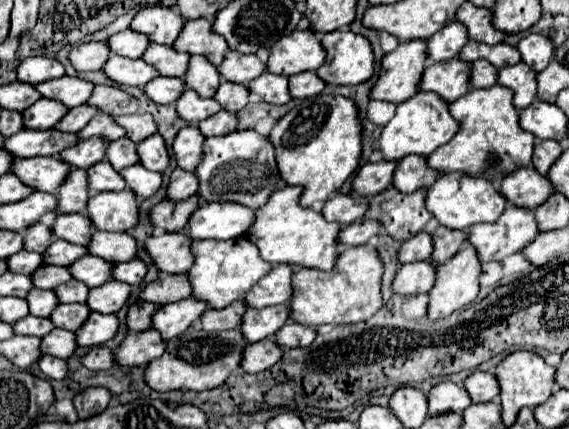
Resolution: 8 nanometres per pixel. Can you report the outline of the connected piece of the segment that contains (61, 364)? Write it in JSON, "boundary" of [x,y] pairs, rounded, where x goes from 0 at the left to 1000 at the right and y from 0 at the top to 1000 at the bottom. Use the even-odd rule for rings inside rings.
{"boundary":[[[70,830],[67,834],[67,858],[74,872],[81,872],[91,886],[112,886],[112,876],[120,872],[120,853],[116,839],[95,834],[95,830]]]}

